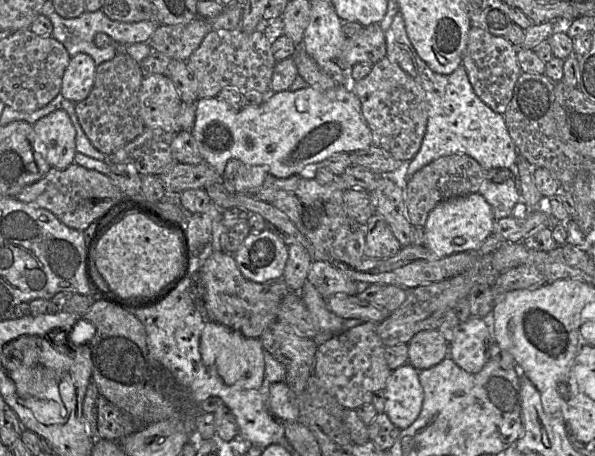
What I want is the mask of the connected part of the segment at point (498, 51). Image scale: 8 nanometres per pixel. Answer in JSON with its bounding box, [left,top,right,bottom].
[462,26,522,115]

